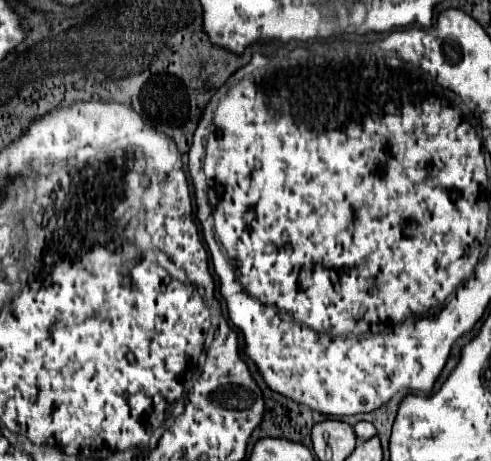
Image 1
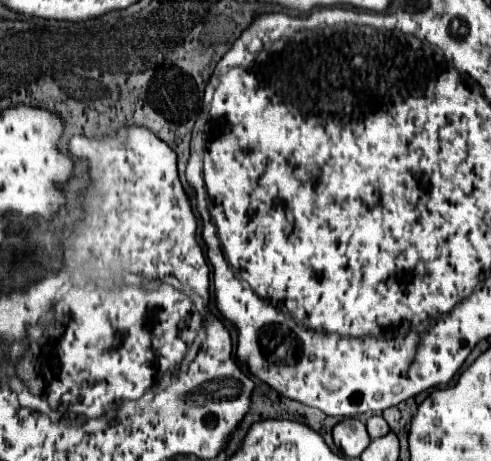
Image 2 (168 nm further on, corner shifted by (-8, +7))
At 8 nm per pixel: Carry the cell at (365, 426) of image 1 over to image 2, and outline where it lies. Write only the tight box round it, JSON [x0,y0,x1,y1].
[366,416,390,438]

